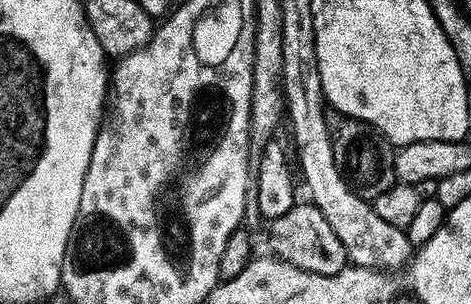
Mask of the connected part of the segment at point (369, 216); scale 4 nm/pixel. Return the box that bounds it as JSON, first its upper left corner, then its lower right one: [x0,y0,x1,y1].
[280,52,412,269]

